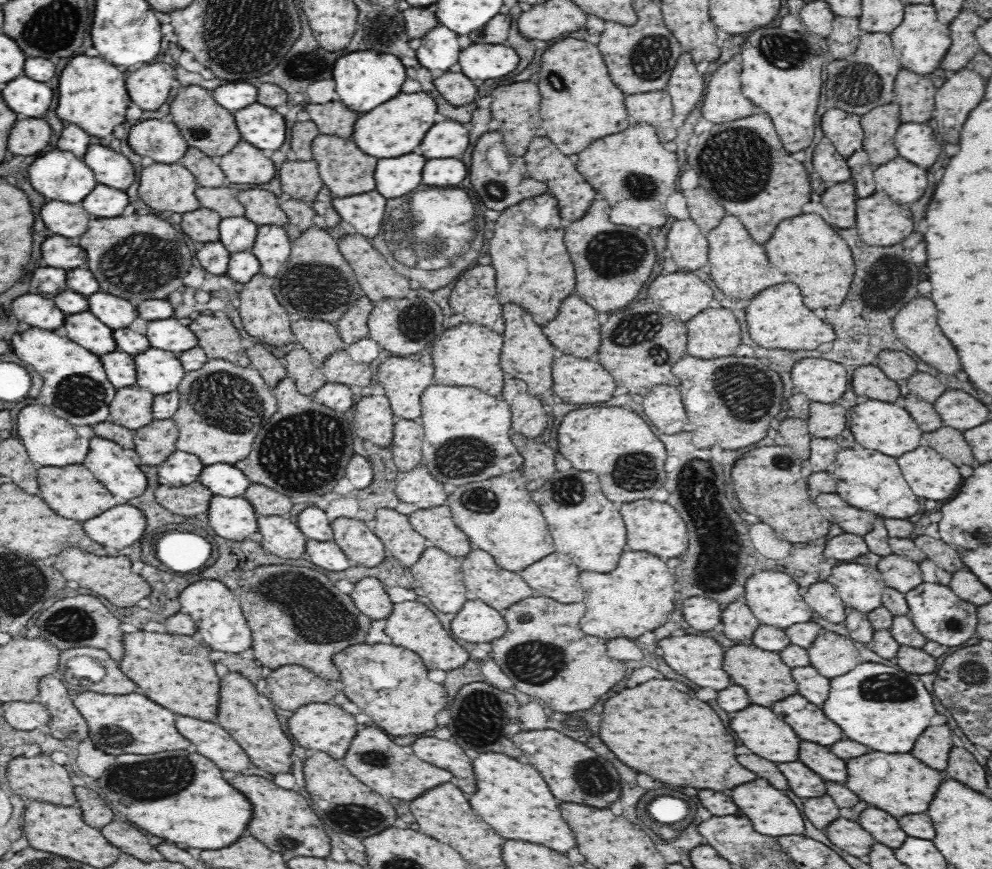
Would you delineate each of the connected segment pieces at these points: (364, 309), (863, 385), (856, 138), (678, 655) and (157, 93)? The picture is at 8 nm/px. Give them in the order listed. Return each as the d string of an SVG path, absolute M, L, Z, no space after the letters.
M364 294L336 322L338 334L347 346L368 337L368 320L372 306L373 301Z
M875 364L860 366L852 372L854 372L852 386L858 396L868 396L872 400L886 400L886 402L894 402L900 396L898 384L886 378L884 372L876 368Z
M832 108L822 116L822 130L842 156L850 156L862 149L864 132L859 114Z
M672 636L658 644L664 650L664 660L678 674L690 678L698 686L724 690L730 686L730 676L722 668L724 650L706 636Z
M150 64L136 68L126 78L126 88L130 98L142 110L158 110L170 96L174 70L170 64Z

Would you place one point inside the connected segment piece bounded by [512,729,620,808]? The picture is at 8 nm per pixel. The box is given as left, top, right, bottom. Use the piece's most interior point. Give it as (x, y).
(574, 773)

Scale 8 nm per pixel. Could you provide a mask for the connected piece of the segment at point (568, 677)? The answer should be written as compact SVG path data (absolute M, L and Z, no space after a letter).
M532 596L504 610L506 632L490 642L490 657L513 680L513 686L524 694L540 698L554 712L568 714L588 710L624 678L624 662L608 658L606 640L588 636L580 630L578 624L584 612L586 606L582 602L560 604L550 598Z

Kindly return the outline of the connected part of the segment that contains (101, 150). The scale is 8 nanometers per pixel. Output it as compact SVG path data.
M88 144L82 159L94 170L99 184L126 191L136 182L133 164L121 152L101 144Z

